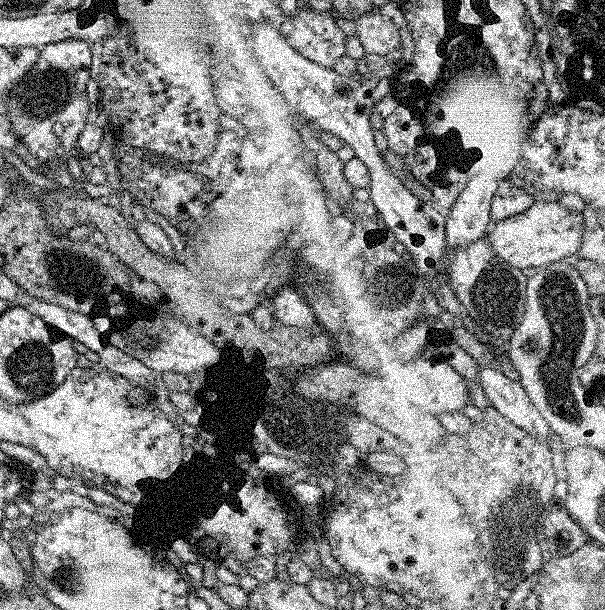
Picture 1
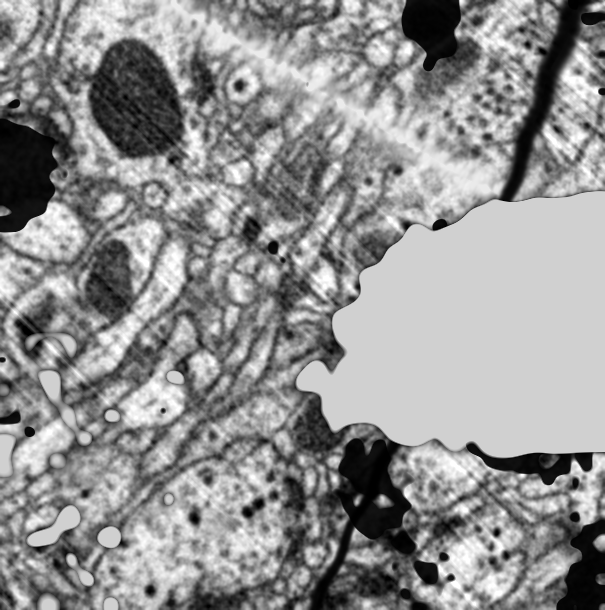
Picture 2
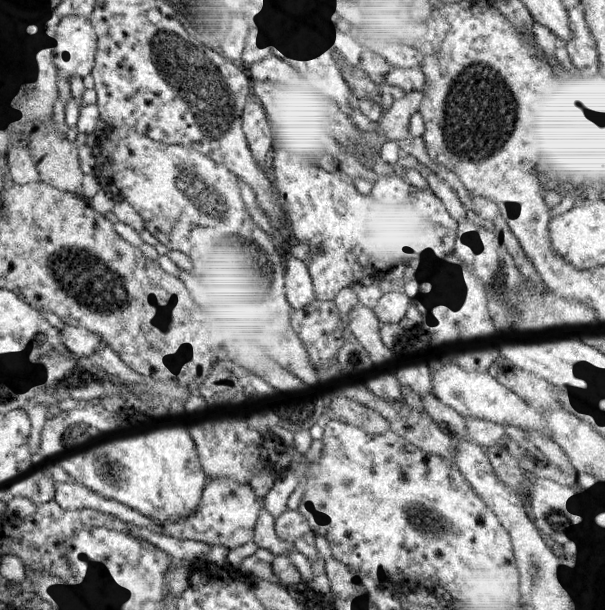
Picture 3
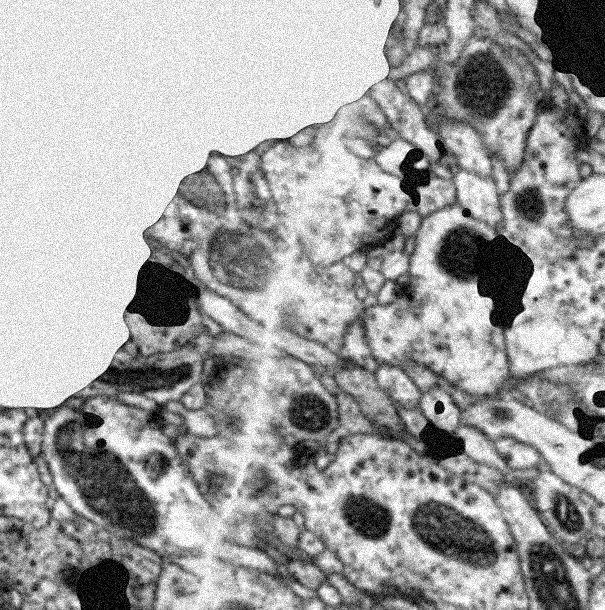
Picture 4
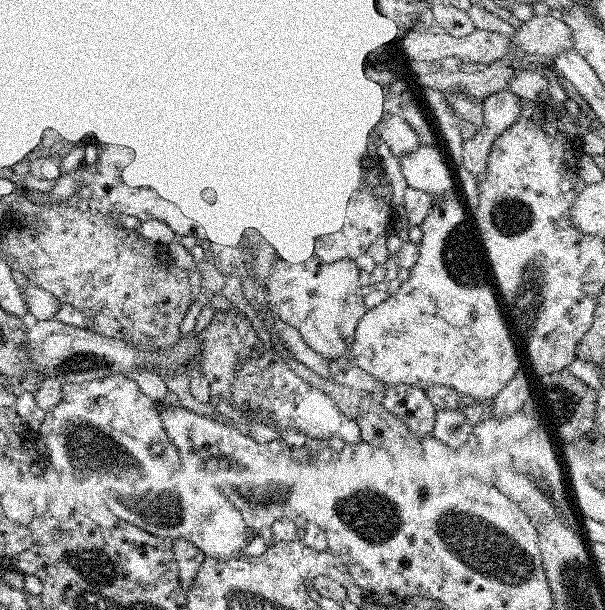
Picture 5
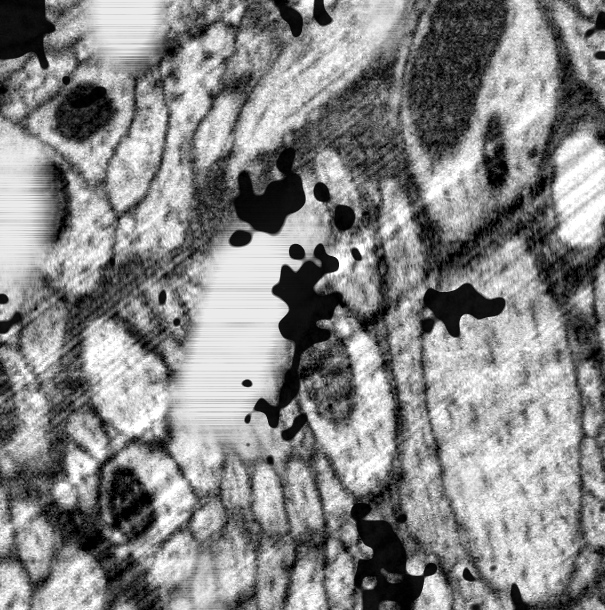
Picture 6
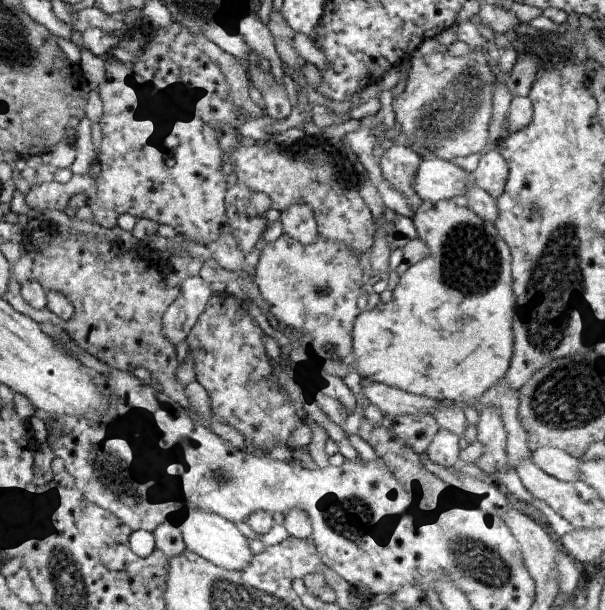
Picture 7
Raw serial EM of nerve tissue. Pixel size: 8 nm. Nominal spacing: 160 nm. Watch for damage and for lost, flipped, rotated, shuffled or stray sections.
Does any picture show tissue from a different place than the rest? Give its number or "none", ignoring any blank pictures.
6

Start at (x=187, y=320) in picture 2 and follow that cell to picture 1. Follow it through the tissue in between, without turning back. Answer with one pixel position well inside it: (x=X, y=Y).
(x=433, y=385)

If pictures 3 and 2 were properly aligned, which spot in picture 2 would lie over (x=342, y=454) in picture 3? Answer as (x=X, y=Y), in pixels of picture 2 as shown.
(x=266, y=477)

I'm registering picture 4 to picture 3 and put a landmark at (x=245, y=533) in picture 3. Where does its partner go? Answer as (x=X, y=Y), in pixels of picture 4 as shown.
(x=252, y=539)

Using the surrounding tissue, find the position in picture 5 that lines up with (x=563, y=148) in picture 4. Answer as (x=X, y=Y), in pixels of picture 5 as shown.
(x=539, y=163)

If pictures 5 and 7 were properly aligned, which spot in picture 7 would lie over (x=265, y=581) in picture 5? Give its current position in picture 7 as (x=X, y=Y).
(x=252, y=583)

